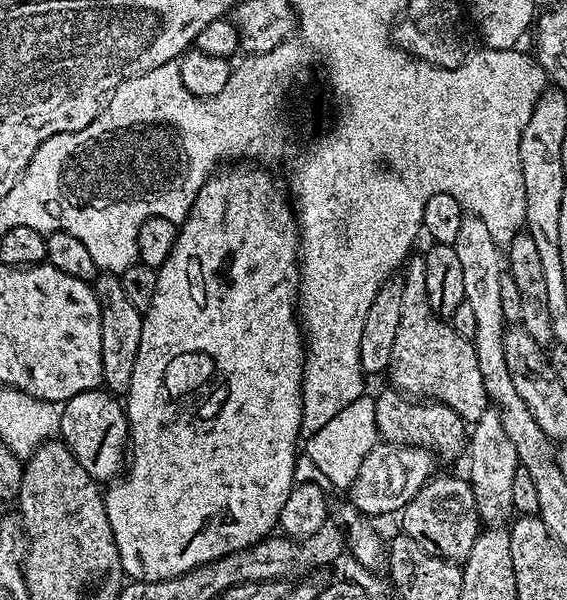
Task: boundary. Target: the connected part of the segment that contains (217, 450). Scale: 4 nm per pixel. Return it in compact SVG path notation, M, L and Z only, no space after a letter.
M235 163L232 169L220 168L208 177L207 182L201 187L189 215L178 226L179 234L173 243L173 251L169 251L169 259L157 270L157 291L153 291L153 303L143 313L143 326L141 327L141 347L137 347L137 363L133 363L133 379L129 379L129 387L125 394L125 408L127 410L127 428L129 441L133 446L135 462L130 462L129 468L122 474L121 479L106 486L103 493L105 511L109 515L109 527L113 527L113 539L117 543L117 551L121 555L121 567L124 574L131 581L164 581L173 579L182 573L193 571L213 559L221 559L230 553L239 553L250 545L256 545L268 536L278 526L281 507L285 507L285 499L289 499L289 491L296 484L295 459L297 450L295 444L300 444L301 434L299 421L303 417L303 362L305 360L305 337L301 332L301 322L297 316L297 302L299 300L299 278L301 276L301 230L298 224L283 225L287 221L287 209L283 206L283 197L275 186L275 181L266 173L266 168L256 167L251 163Z

